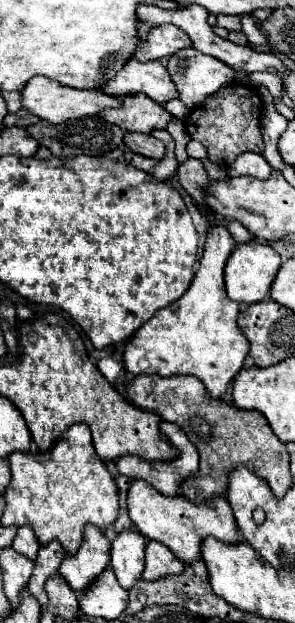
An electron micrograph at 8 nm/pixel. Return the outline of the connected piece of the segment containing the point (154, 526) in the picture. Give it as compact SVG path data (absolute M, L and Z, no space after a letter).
M134 480L128 490L128 512L130 512L130 518L136 526L136 530L144 538L162 542L184 564L202 560L202 540L206 540L208 536L212 536L224 544L238 544L242 540L228 500L218 498L218 496L204 504L192 504L184 496L168 498L168 496L156 492L150 484Z

